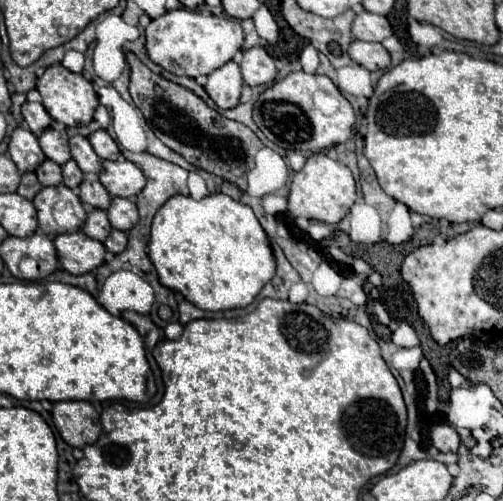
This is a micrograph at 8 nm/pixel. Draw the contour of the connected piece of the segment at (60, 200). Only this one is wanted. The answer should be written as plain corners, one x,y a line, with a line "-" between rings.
64,184
42,188
32,202
38,210
38,226
52,236
80,230
87,217
79,197

